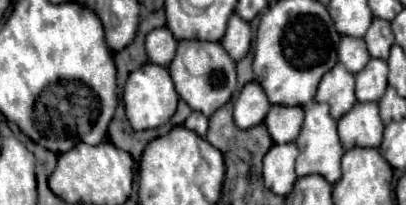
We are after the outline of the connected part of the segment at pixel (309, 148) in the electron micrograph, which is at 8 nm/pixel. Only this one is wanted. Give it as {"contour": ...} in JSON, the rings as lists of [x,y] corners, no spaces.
{"contour":[[[312,103],[306,109],[306,117],[304,117],[300,135],[296,137],[294,143],[300,149],[300,155],[296,159],[296,175],[298,177],[318,173],[318,175],[326,177],[330,183],[336,183],[340,179],[340,159],[344,155],[344,149],[342,149],[338,133],[336,133],[336,121],[332,119],[326,103]]]}

